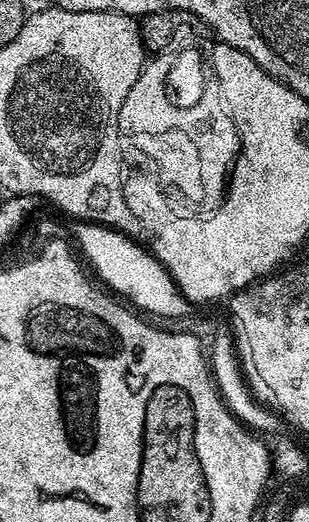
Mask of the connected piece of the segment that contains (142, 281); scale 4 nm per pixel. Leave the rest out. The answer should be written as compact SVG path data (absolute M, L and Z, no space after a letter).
M77 221L74 226L73 241L78 248L80 246L79 251L89 258L97 274L105 281L102 282L111 291L121 297L126 296L137 309L142 308L140 310L146 314L150 312L164 318L180 318L192 310L191 301L180 293L172 276L162 267L160 261L143 245L140 247L132 242L129 235L91 221Z

